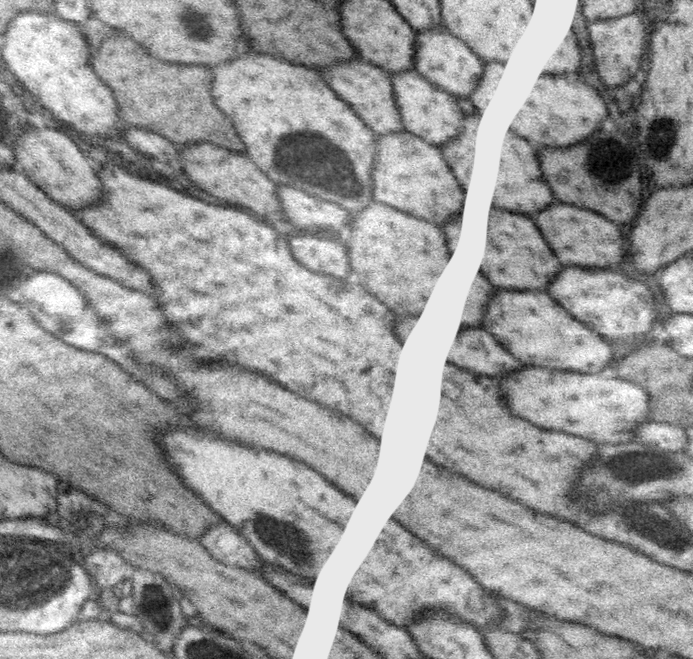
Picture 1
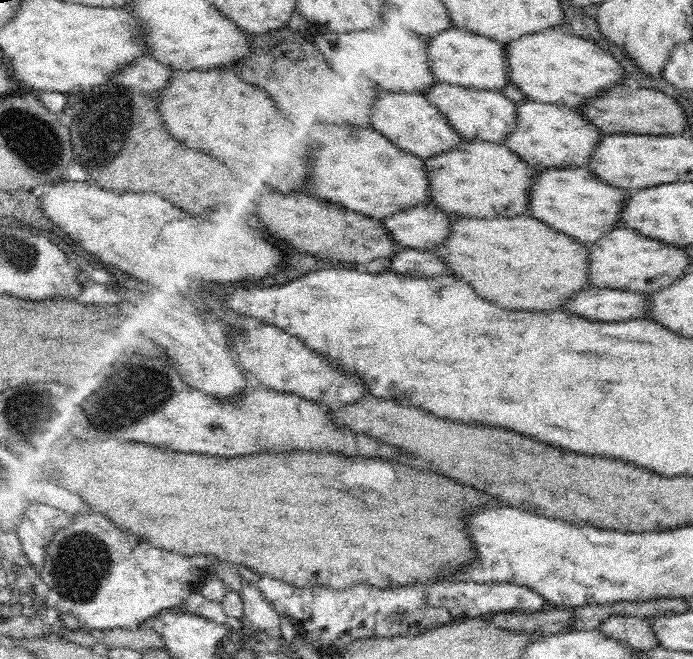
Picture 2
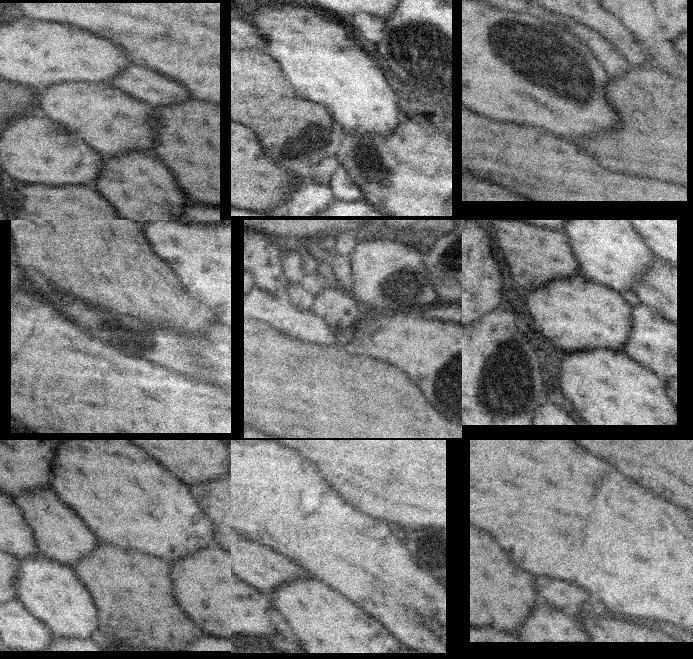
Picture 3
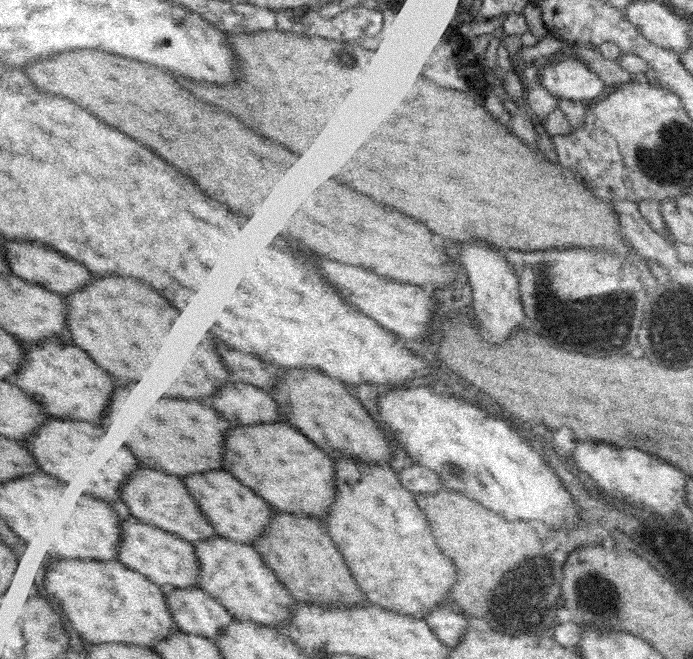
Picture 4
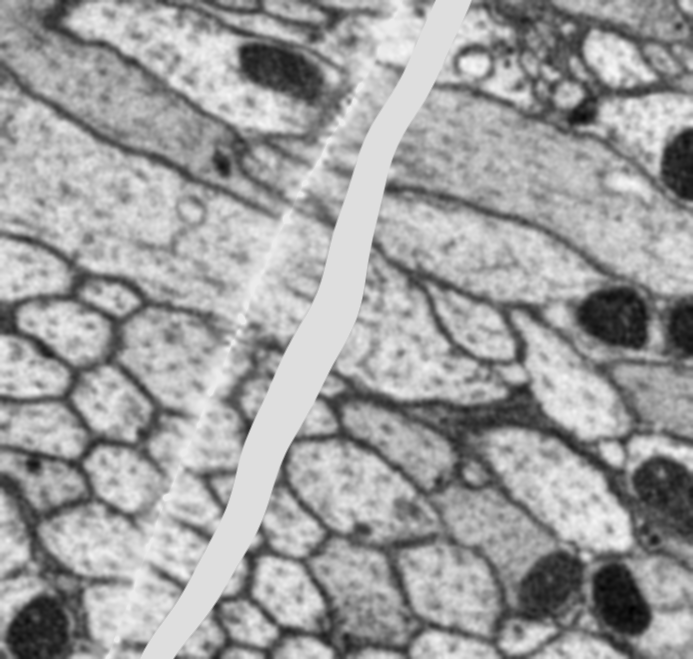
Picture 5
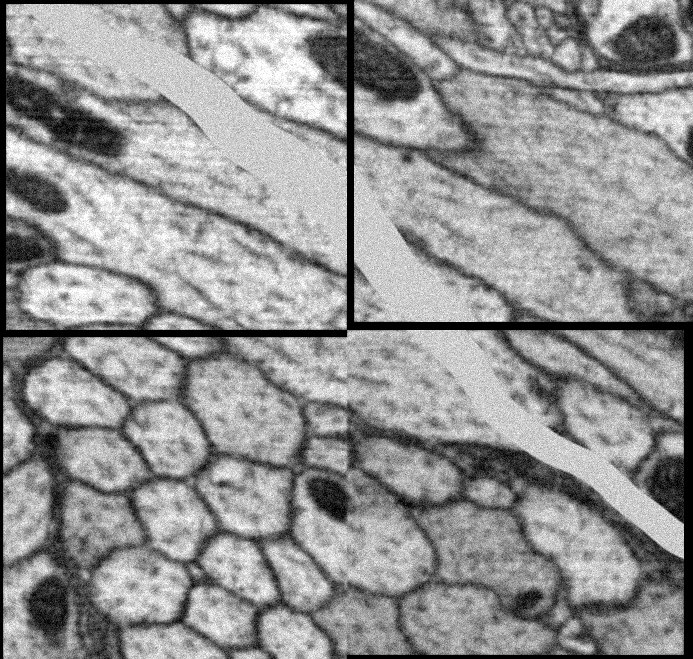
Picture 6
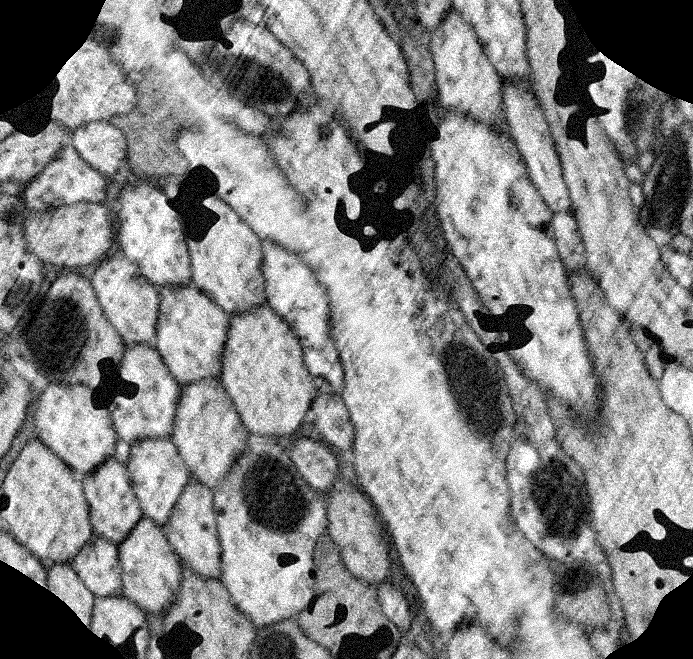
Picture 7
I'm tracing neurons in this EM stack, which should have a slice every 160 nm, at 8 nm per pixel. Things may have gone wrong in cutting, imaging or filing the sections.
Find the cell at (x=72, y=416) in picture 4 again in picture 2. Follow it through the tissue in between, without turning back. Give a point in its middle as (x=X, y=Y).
(x=570, y=200)

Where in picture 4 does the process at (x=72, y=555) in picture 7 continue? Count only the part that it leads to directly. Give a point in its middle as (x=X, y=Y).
(x=109, y=603)

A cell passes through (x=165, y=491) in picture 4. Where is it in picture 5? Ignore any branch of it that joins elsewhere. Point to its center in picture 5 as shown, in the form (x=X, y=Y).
(x=185, y=496)

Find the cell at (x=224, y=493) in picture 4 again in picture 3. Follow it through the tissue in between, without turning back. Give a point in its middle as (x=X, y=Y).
(x=62, y=534)

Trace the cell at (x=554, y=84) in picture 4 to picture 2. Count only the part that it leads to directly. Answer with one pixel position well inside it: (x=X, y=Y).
(x=190, y=641)

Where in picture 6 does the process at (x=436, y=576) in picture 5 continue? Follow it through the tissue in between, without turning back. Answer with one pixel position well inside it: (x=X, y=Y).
(x=456, y=629)

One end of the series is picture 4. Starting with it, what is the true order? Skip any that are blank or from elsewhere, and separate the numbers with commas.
4, 2, 5, 3, 6, 1, 7

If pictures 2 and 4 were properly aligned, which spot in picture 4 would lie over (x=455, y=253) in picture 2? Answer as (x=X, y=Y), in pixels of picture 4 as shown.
(x=244, y=382)

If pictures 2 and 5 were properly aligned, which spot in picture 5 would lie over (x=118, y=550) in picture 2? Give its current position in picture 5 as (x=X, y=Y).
(x=647, y=165)

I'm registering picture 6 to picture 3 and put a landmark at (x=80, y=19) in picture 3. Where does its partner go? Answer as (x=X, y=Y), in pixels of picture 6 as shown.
(x=80, y=260)

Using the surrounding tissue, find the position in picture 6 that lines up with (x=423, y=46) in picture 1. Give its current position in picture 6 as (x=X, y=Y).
(x=270, y=642)

